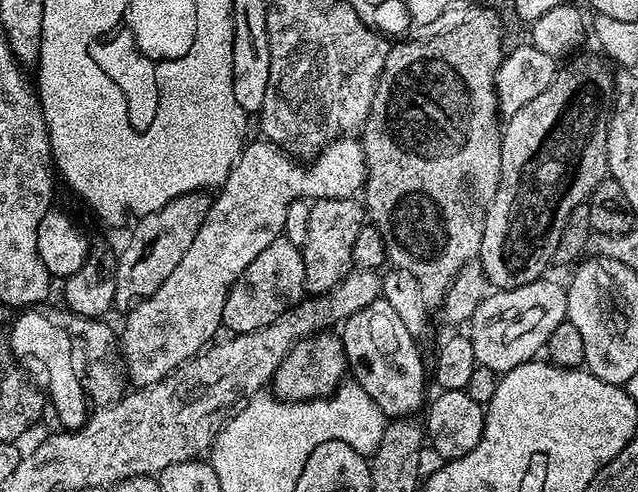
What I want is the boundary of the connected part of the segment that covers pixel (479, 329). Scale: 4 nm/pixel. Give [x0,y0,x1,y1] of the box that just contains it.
[469,279,567,374]

